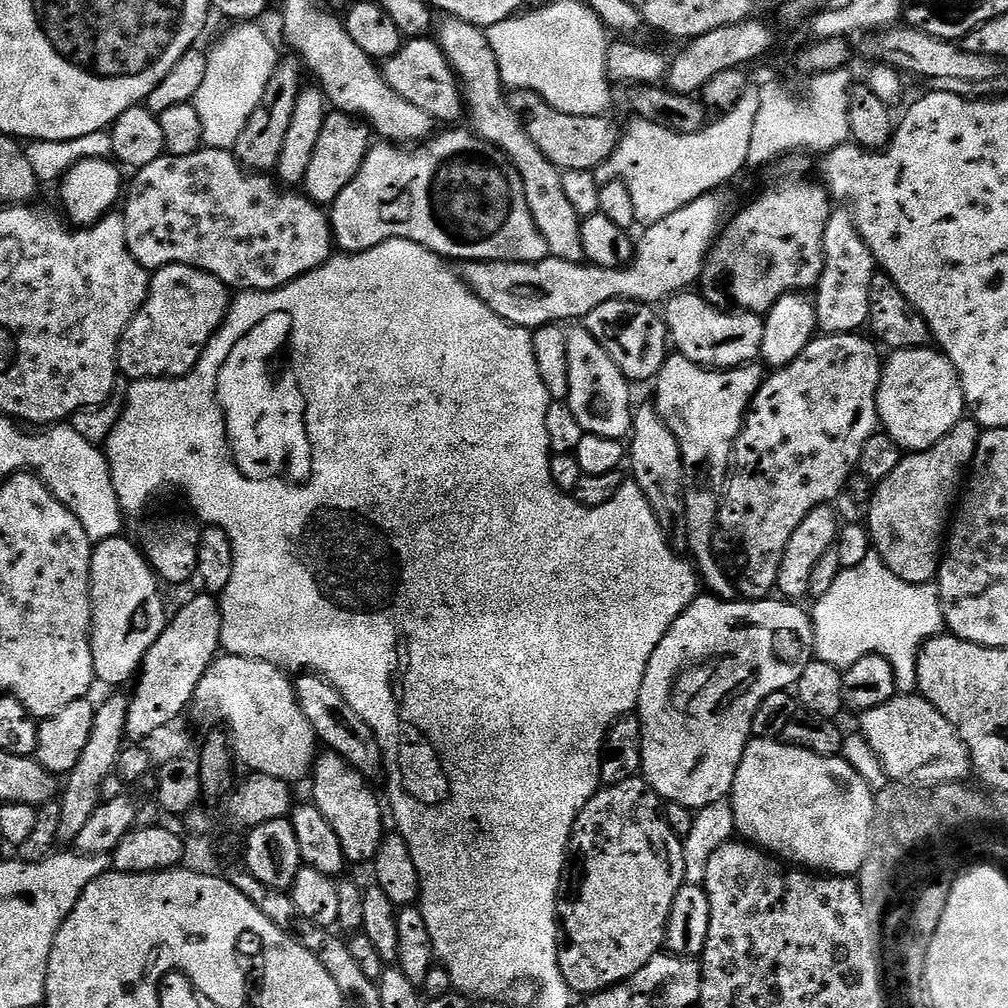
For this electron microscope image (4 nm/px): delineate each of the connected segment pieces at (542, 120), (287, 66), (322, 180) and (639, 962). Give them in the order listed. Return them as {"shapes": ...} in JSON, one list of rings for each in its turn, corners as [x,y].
{"shapes":[[[[517,91],[514,96],[516,115],[524,124],[526,134],[546,154],[546,158],[556,168],[561,170],[595,170],[602,162],[611,160],[620,144],[621,129],[612,125],[611,115],[579,116],[566,114],[556,108],[551,108],[537,92]]],[[[295,59],[292,60],[277,63],[262,102],[256,107],[254,114],[250,114],[250,122],[246,122],[246,130],[242,130],[236,143],[236,161],[253,174],[271,173],[282,154],[282,146],[286,143],[286,133],[290,131],[290,121],[294,119],[294,110],[304,84],[301,65]]],[[[329,111],[324,118],[322,134],[318,134],[318,146],[314,146],[314,154],[310,158],[310,170],[306,170],[306,178],[302,185],[305,196],[309,196],[315,204],[330,206],[354,182],[354,174],[362,166],[370,147],[374,133],[363,120],[347,116],[345,112]]],[[[643,778],[601,787],[586,802],[572,827],[568,859],[556,898],[560,973],[576,994],[601,992],[638,974],[650,958],[661,955],[668,919],[678,890],[684,887],[684,842],[670,830],[660,795]]]]}

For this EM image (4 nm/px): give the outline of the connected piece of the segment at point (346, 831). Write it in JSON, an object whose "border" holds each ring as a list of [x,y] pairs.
{"border":[[[329,751],[317,755],[310,773],[311,784],[313,796],[311,799],[316,808],[322,810],[322,818],[326,818],[330,826],[334,826],[334,834],[338,834],[338,842],[342,842],[345,861],[349,865],[371,865],[386,835],[386,829],[384,829],[386,812],[382,807],[381,797],[379,800],[372,793],[373,785],[365,780],[362,774],[358,774],[354,766],[350,766],[338,754]]]}

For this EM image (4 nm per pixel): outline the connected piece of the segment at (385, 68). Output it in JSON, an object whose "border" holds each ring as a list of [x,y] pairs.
{"border":[[[412,38],[409,39],[398,50],[398,54],[394,54],[388,60],[383,61],[382,71],[386,82],[390,86],[390,90],[394,90],[397,94],[406,98],[406,102],[410,102],[413,106],[418,106],[418,110],[426,110],[426,114],[430,114],[433,122],[442,123],[444,126],[452,126],[459,116],[463,117],[466,112],[466,101],[462,91],[462,85],[456,79],[456,72],[450,66],[448,59],[444,57],[444,52],[439,43],[432,38]]]}

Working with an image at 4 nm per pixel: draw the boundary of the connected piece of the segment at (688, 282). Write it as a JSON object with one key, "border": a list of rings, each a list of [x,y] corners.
{"border":[[[716,194],[703,196],[682,206],[682,210],[674,210],[674,214],[662,218],[662,222],[647,225],[643,229],[644,237],[635,245],[632,263],[626,268],[596,268],[587,262],[575,264],[551,258],[537,264],[469,260],[459,265],[458,275],[498,318],[529,330],[564,320],[579,321],[588,316],[594,306],[611,300],[639,300],[642,304],[656,306],[691,289],[699,281],[704,259],[726,220],[724,204],[718,197]]]}

